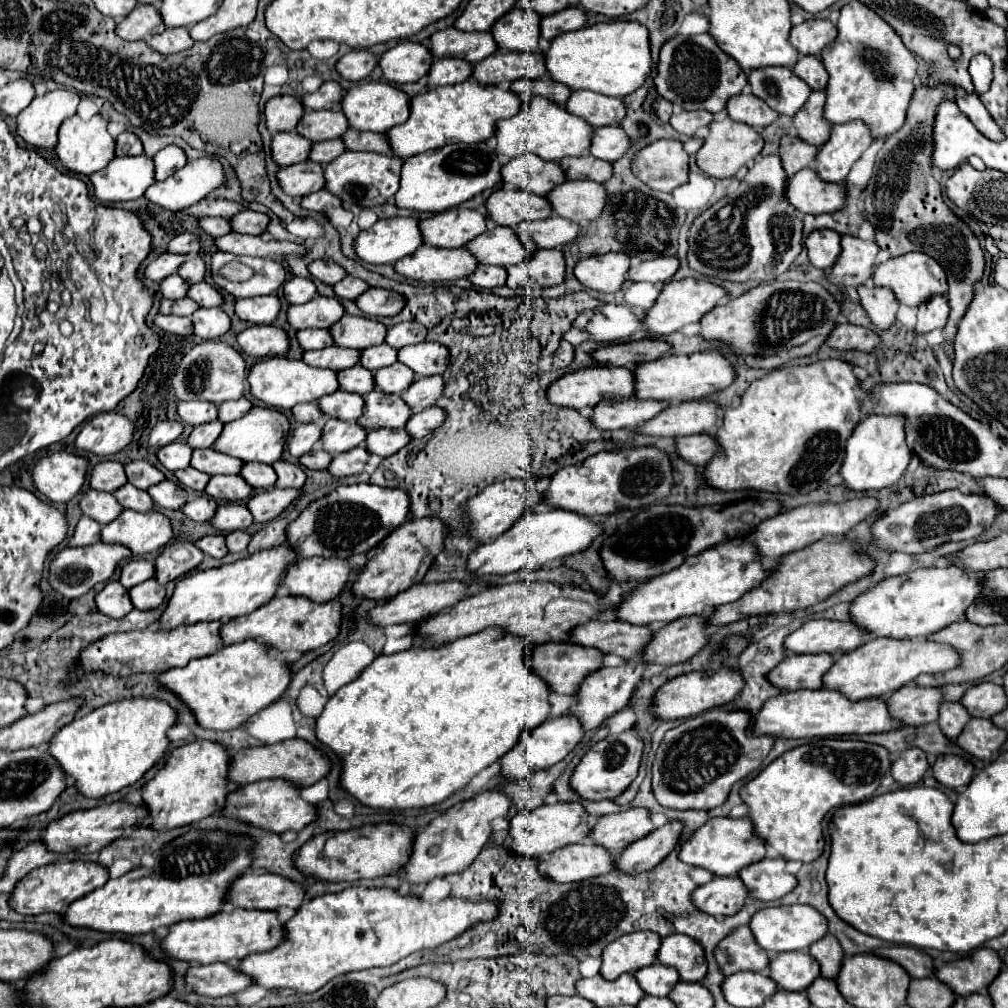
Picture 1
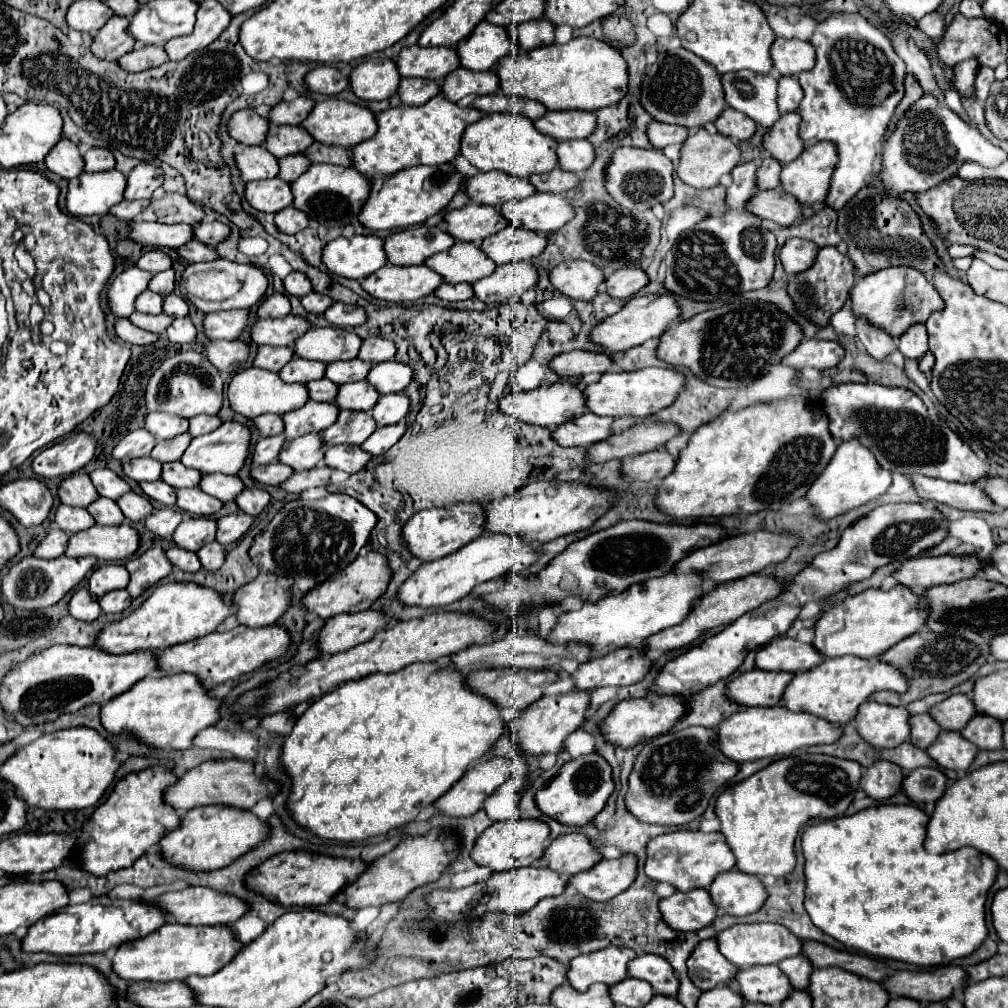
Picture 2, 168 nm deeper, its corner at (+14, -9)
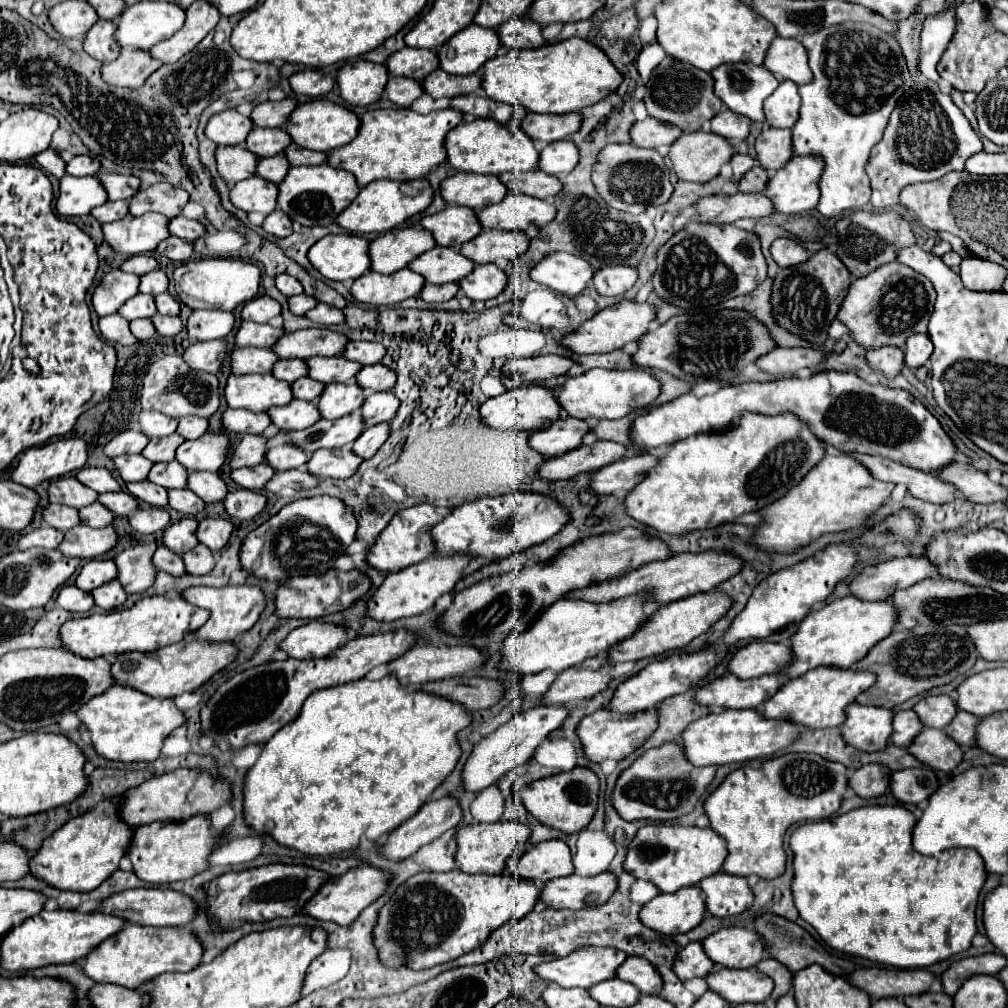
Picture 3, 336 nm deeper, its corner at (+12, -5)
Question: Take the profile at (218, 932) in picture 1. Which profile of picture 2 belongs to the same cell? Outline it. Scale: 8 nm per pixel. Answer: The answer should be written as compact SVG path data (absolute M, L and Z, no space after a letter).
M166 922L166 926L156 932L124 942L112 956L112 972L128 982L168 982L168 980L184 980L188 976L210 976L228 964L238 952L242 944L234 938L228 926L182 926L176 922Z

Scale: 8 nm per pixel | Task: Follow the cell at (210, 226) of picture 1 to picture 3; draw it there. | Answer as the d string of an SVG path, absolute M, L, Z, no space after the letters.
M144 214L144 216L124 216L122 220L104 224L106 242L124 256L154 252L156 246L170 236L168 230L170 218L162 214Z

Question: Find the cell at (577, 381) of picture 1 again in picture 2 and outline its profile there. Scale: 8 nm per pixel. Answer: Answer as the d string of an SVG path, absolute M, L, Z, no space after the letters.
M556 382L552 386L538 386L534 390L528 390L528 392L514 392L514 394L506 394L502 396L502 400L498 402L498 408L520 420L520 422L526 422L526 424L536 424L536 426L560 426L580 414L586 412L584 408L584 396L582 392L574 386L574 384L564 384L564 382Z

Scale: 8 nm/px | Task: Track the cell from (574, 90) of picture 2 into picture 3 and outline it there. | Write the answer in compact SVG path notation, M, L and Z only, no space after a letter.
M568 38L530 50L504 48L484 66L482 88L490 100L518 104L540 114L580 112L616 92L624 80L604 50L582 38Z

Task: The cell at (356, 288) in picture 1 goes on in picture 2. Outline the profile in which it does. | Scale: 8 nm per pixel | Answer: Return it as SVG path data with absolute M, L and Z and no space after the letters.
M310 292L300 302L302 302L302 306L304 306L306 312L310 312L310 314L322 314L328 308L328 304L332 304L332 298L324 296L324 294L318 294L318 292Z

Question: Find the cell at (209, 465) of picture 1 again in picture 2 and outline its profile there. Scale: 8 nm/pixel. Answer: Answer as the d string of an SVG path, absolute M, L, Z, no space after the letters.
M180 462L162 464L162 480L164 480L166 484L170 484L174 490L198 486L200 478L202 478L202 472L196 472L196 470L192 470L192 468L186 468L186 466L182 466Z

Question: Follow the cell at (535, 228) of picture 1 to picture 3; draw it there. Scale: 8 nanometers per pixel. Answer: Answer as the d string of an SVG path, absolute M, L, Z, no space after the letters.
M484 230L474 240L464 244L460 252L476 264L488 264L496 260L514 260L530 246L526 234L514 230Z

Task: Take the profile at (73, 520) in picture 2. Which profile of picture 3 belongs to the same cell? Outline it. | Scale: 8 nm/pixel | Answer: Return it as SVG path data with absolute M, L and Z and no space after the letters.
M50 504L44 508L42 512L42 518L44 522L48 522L50 526L66 532L68 528L74 528L80 524L80 516L78 516L78 510L76 508L70 508L70 506L62 506L62 504Z

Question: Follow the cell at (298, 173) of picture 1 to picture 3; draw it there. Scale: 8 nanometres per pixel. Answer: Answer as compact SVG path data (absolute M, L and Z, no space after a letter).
M252 176L232 186L230 200L236 208L244 212L256 210L256 212L270 214L278 206L278 186L274 182L260 180L260 176Z

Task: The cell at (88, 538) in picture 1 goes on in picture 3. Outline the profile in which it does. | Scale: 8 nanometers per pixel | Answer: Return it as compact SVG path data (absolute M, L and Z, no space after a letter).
M42 526L42 528L22 536L20 542L18 542L18 548L20 550L28 550L28 548L34 548L34 546L38 546L38 548L58 548L62 538L64 538L64 532L60 532L56 528L50 528L50 526Z

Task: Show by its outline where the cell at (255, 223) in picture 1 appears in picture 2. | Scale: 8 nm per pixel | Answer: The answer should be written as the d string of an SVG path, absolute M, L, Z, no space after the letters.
M202 220L200 224L194 226L194 232L192 232L194 240L198 240L198 242L210 246L210 248L214 248L222 240L226 240L228 234L230 234L228 226L224 226L222 222L216 222L216 220L212 220L212 222L210 220Z

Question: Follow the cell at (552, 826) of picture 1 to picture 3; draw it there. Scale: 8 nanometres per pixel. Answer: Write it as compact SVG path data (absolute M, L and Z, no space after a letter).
M492 822L492 824L474 824L458 828L458 850L456 850L456 862L458 870L466 874L502 874L508 868L508 858L522 854L528 850L530 840L530 828L518 822Z

